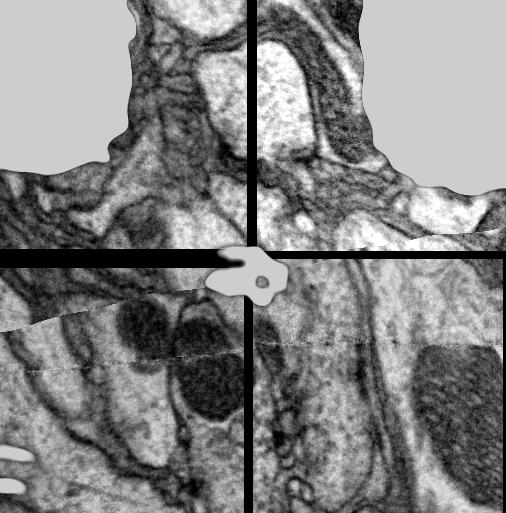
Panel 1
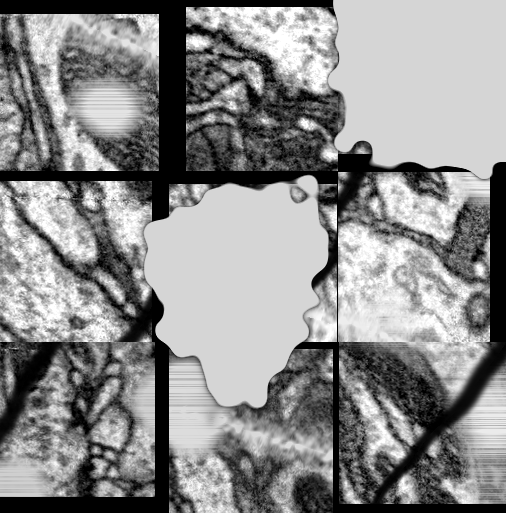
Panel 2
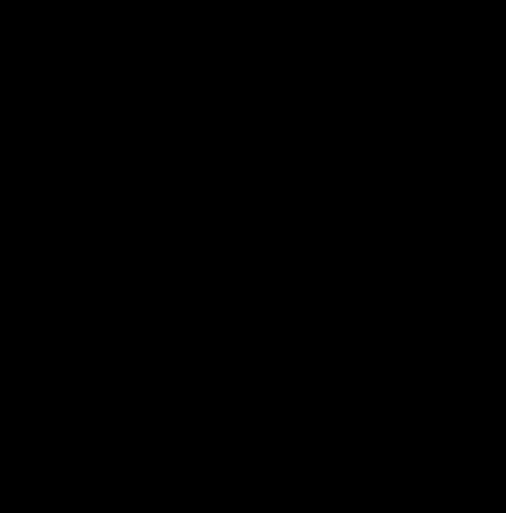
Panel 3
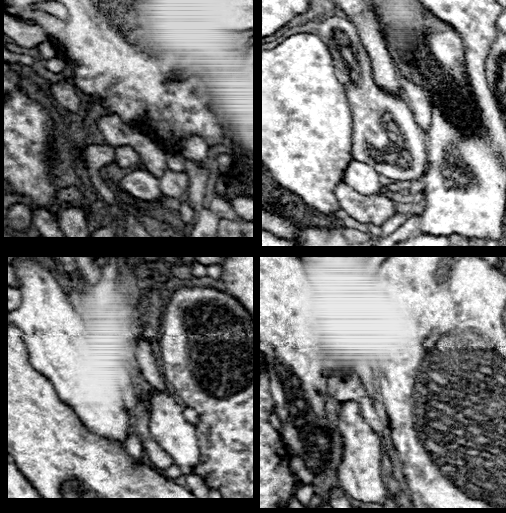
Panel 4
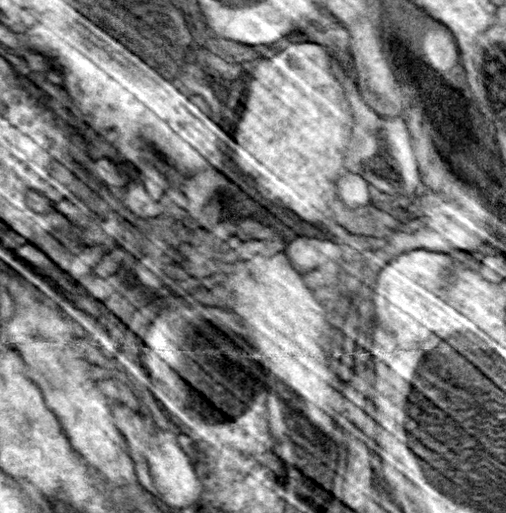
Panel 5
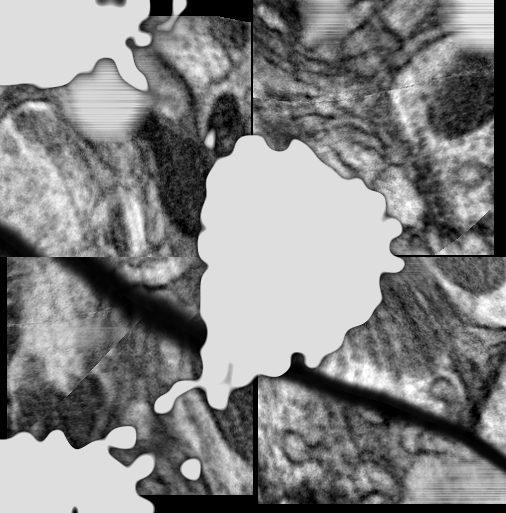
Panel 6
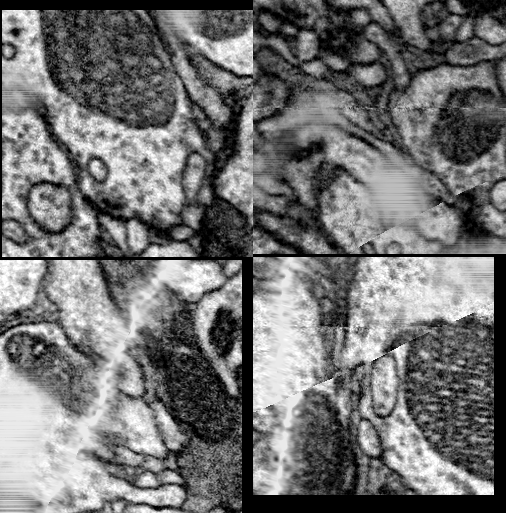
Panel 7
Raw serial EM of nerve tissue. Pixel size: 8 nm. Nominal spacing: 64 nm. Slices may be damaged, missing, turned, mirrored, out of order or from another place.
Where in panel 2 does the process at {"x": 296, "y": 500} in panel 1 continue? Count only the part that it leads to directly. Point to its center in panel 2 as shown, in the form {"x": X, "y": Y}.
{"x": 107, "y": 492}

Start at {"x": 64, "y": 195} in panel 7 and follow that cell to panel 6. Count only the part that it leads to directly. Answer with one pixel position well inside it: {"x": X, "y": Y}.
{"x": 320, "y": 412}

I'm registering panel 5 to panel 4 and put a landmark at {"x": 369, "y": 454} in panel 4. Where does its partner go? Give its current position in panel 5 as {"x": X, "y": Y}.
{"x": 363, "y": 463}

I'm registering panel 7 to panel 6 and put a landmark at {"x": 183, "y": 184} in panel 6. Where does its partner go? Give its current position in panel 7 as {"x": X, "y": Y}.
{"x": 186, "y": 391}

